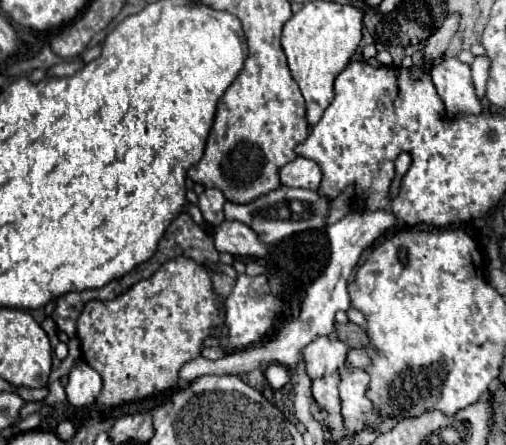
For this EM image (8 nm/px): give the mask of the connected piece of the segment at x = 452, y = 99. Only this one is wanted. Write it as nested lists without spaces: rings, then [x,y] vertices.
[[[446,58],[432,68],[432,84],[444,102],[444,120],[454,120],[456,114],[480,114],[482,104],[474,94],[470,68],[458,58]]]

